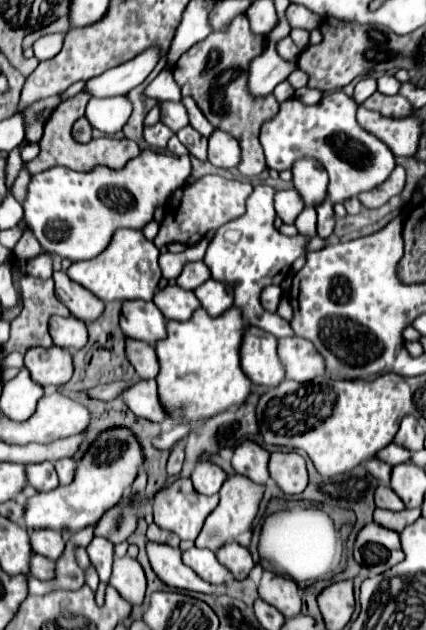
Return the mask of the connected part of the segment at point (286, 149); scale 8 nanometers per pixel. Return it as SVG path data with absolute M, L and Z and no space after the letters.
M344 92L322 96L316 106L306 106L298 98L280 104L274 118L266 120L260 128L260 144L266 154L266 166L272 170L288 170L292 162L302 156L320 160L330 176L328 194L333 204L346 202L361 192L382 184L394 170L394 154L374 134L366 132L356 122L358 104Z

